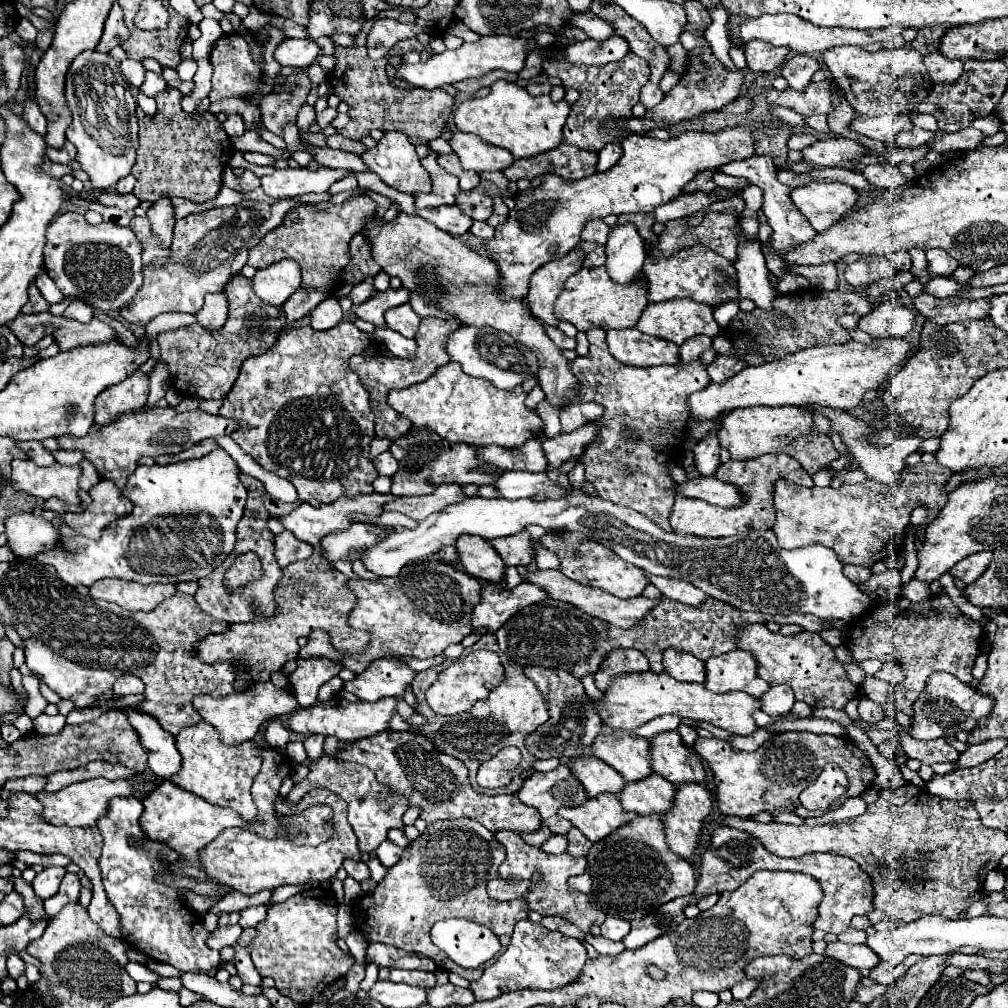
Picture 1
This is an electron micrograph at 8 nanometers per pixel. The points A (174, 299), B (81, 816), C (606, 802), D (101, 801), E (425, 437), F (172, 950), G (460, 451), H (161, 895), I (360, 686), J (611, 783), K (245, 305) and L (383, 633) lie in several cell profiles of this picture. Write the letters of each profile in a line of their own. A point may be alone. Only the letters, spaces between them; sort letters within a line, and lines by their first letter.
A
B D
C
E G
F H
I
J
K
L

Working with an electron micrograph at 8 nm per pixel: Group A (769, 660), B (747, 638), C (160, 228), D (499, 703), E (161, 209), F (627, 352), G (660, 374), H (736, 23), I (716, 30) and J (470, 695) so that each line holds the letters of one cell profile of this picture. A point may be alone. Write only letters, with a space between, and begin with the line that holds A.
A B
C E
D
F
G
H
I
J

